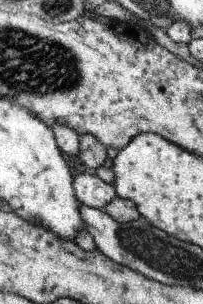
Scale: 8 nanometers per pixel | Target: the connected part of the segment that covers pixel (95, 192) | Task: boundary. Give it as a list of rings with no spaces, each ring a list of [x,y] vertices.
[[[79,174],[73,178],[73,187],[77,200],[86,206],[103,209],[114,197],[117,196],[115,186],[104,182],[96,174]]]

